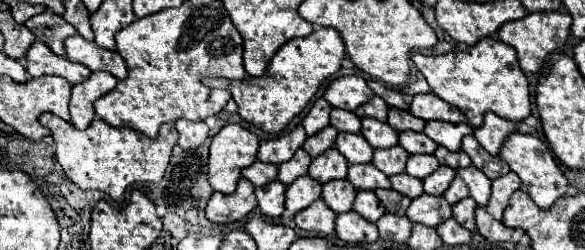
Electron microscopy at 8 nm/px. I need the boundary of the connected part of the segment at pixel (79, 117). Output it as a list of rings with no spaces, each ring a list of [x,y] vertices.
[[[92,72],[92,76],[82,82],[72,86],[72,98],[70,98],[70,114],[72,114],[72,124],[78,130],[84,130],[90,126],[94,120],[94,102],[114,90],[118,80],[108,74],[108,72]]]

